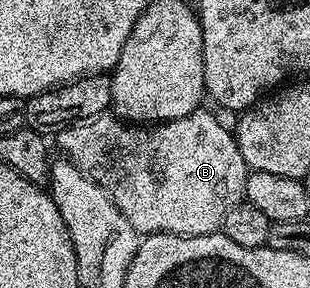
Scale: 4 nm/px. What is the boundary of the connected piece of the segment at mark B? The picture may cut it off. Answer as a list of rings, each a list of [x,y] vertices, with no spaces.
[[[199,107],[187,117],[161,123],[127,123],[117,115],[104,112],[85,123],[74,123],[57,134],[65,156],[84,175],[88,175],[116,203],[139,235],[174,233],[177,237],[199,237],[221,230],[224,215],[243,200],[246,191],[244,155],[240,155],[238,138],[220,123],[213,112]]]

